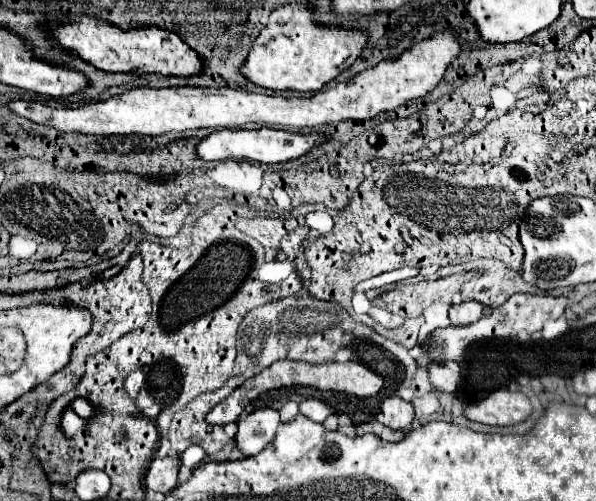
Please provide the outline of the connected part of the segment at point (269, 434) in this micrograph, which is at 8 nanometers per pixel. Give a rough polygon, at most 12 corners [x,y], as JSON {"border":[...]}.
{"border":[[257,409],[237,421],[237,449],[257,455],[275,437],[279,411]]}

